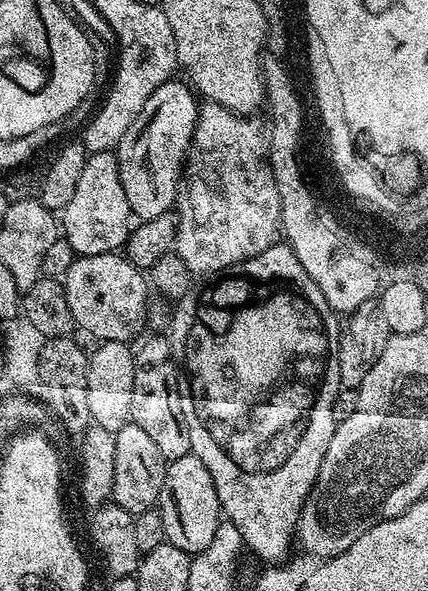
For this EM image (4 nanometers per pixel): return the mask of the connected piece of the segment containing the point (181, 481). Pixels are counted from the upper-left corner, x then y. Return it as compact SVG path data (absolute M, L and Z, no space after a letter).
M191 451L184 457L167 462L166 479L162 483L158 512L162 515L162 527L167 544L178 547L190 555L201 553L210 547L210 539L222 520L222 510L214 479L206 471L206 463L198 459Z

